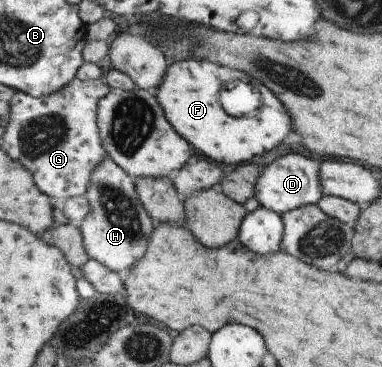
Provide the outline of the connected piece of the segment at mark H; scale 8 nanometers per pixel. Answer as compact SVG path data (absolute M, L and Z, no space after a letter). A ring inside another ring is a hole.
M106 157L98 165L96 172L101 174L95 178L92 185L88 185L88 191L85 193L92 205L92 211L79 225L84 236L84 245L92 259L106 265L126 280L128 273L146 255L155 221L138 197L136 179L130 173L126 173L126 169L122 169L112 157Z

